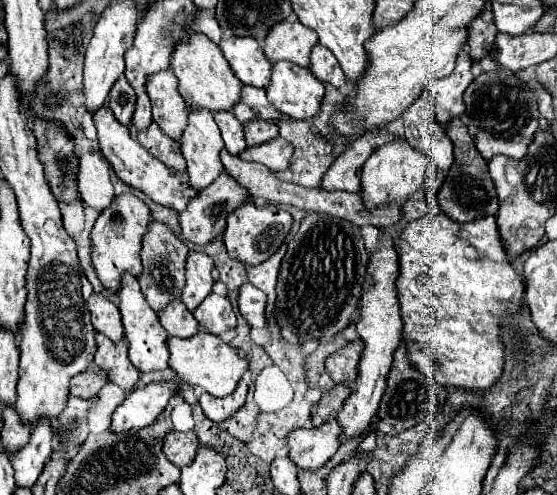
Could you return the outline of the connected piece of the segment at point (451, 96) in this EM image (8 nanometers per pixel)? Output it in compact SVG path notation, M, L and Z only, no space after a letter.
M467 51L459 53L459 61L455 61L455 69L449 77L433 81L431 89L435 93L435 115L441 125L447 125L451 117L459 117L465 111L463 93L471 85L471 57Z

